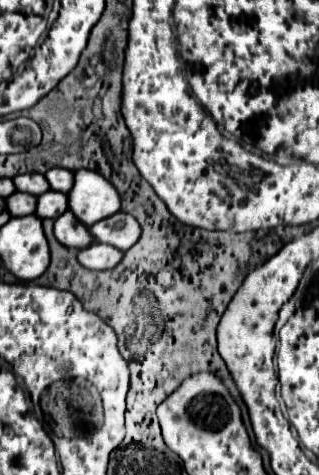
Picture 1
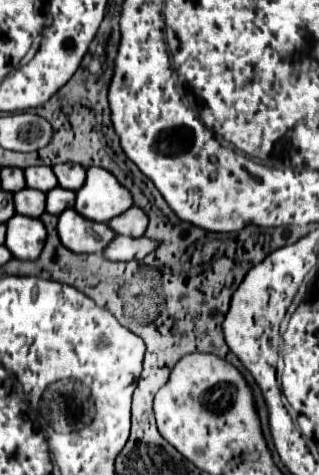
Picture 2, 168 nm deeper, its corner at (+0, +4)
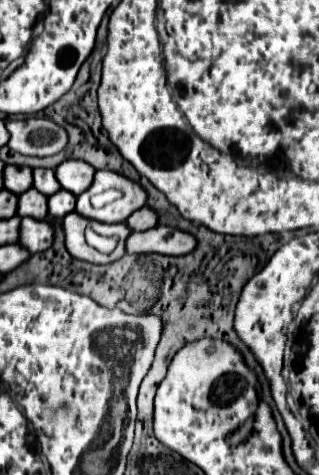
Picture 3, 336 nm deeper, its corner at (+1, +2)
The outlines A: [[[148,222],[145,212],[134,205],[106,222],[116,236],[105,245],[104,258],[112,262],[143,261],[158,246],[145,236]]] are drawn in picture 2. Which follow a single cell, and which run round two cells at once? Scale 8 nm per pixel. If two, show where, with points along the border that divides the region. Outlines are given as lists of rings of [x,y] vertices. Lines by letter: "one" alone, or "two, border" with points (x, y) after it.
A: two, border (116, 235), (122, 234), (128, 237), (144, 235)

